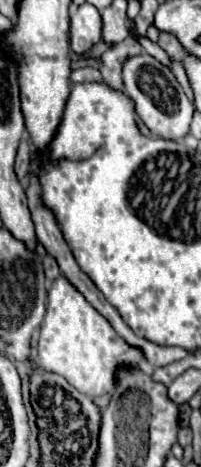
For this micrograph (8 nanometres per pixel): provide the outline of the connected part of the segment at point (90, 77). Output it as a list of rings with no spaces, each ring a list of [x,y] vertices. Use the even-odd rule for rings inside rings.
[[[80,67],[80,69],[72,71],[70,81],[72,83],[86,83],[86,81],[102,81],[102,77],[100,77],[100,71],[94,67]]]

